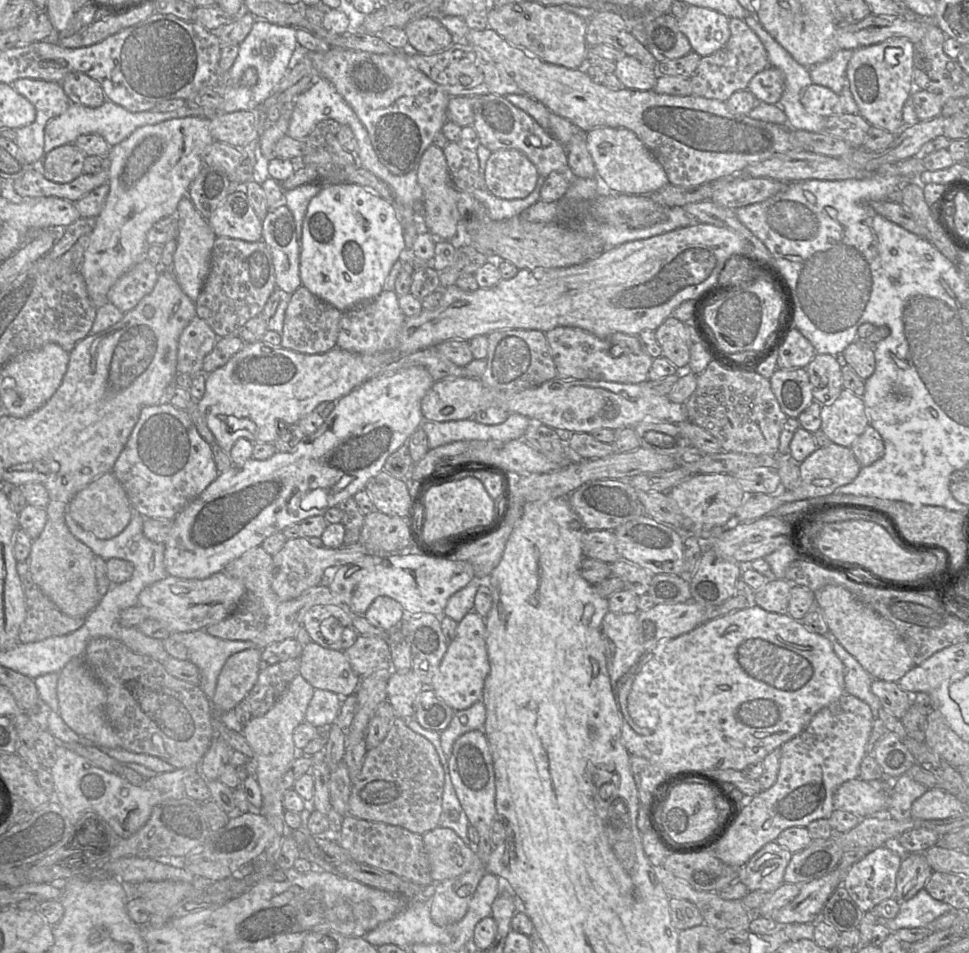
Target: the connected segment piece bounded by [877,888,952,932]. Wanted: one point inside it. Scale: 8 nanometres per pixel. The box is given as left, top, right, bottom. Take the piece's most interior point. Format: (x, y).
(920, 911)

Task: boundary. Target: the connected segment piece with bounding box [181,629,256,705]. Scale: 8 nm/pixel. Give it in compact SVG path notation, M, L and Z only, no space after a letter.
M204 629L181 633L182 642L187 648L187 659L198 667L199 686L212 705L218 676L226 660L231 655L245 649L255 648L256 645L251 641L215 637Z

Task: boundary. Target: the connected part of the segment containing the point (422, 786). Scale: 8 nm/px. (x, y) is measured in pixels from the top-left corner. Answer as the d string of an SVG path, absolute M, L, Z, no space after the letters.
M397 717L384 740L366 753L362 770L351 788L348 815L401 826L424 835L439 826L443 790L444 770L435 747L427 738L411 730L403 718Z

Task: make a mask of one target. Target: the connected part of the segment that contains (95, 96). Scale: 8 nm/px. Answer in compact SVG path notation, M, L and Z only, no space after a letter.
M82 72L68 73L61 86L70 103L97 108L107 99L101 85Z

